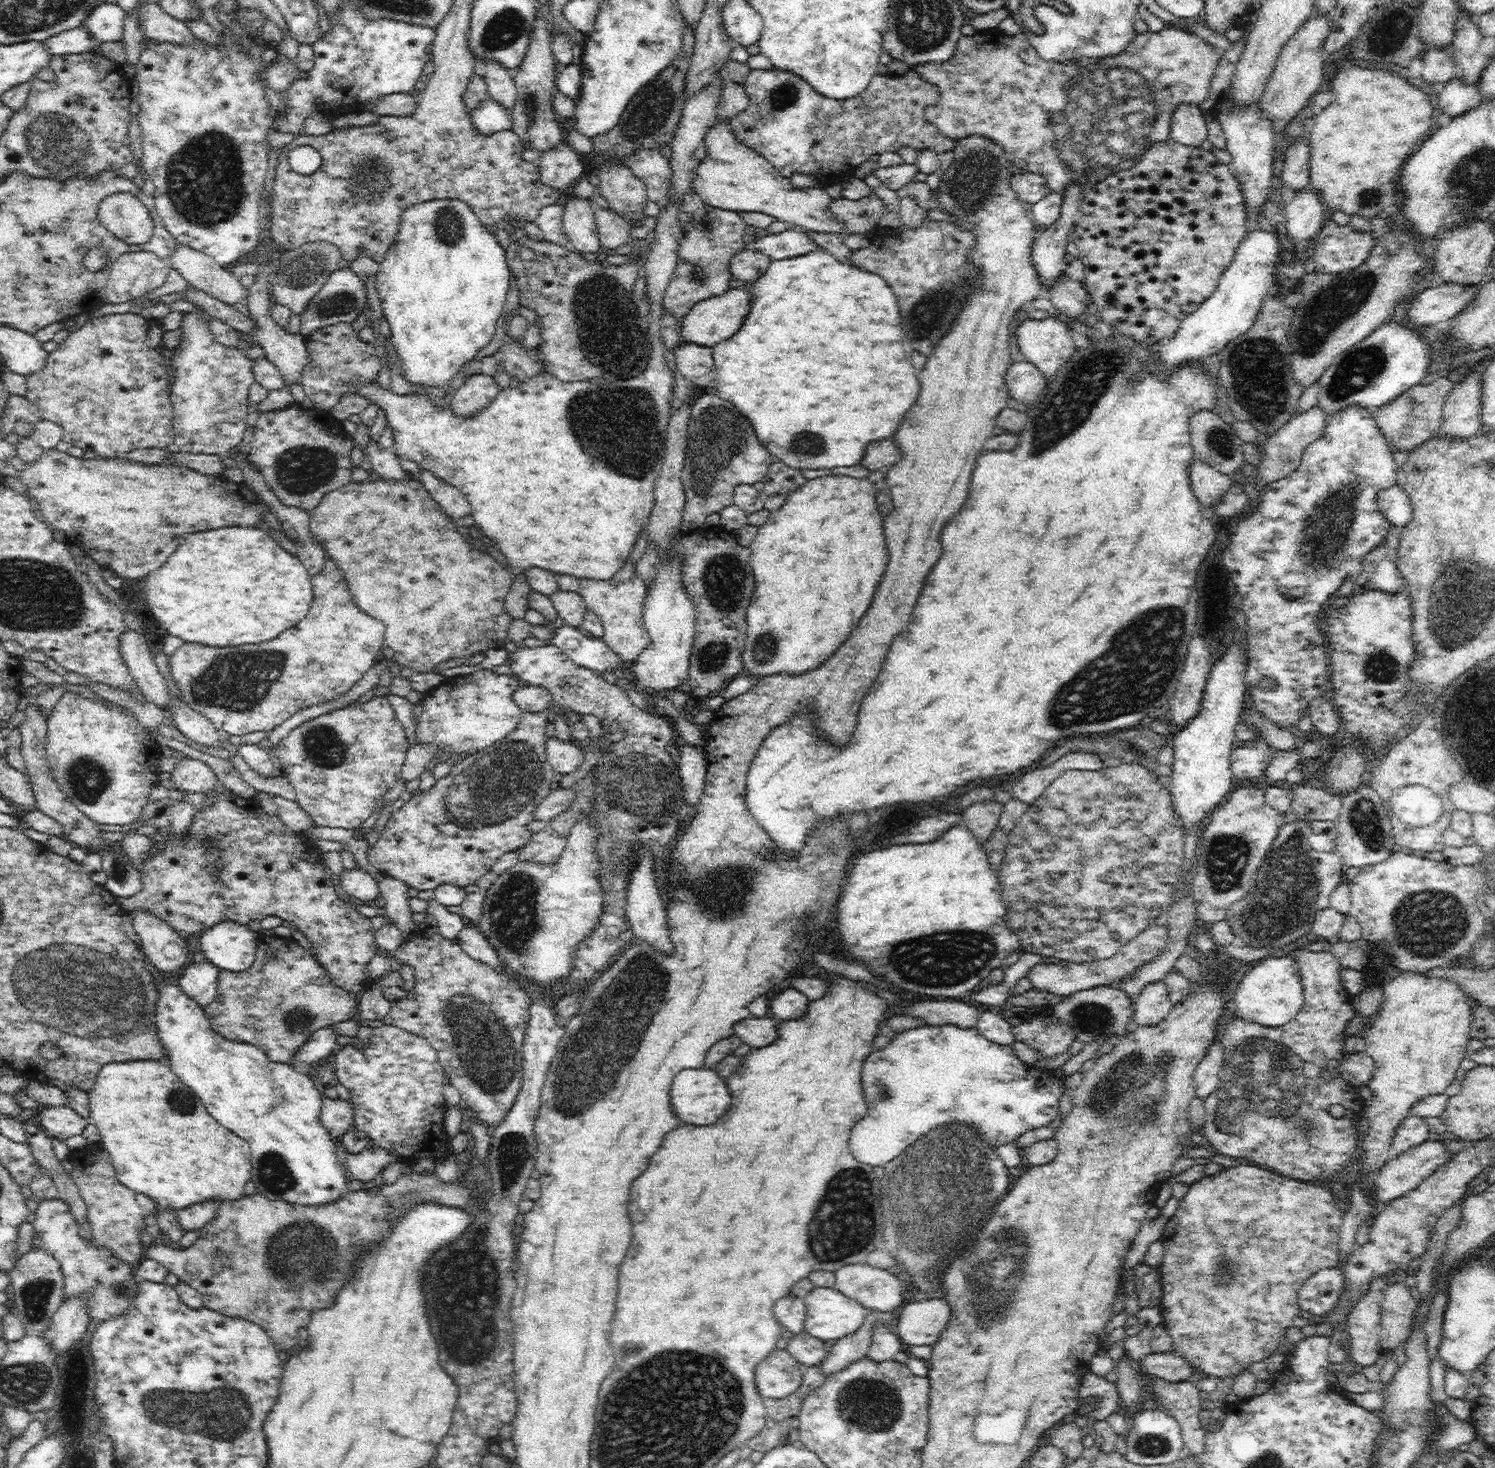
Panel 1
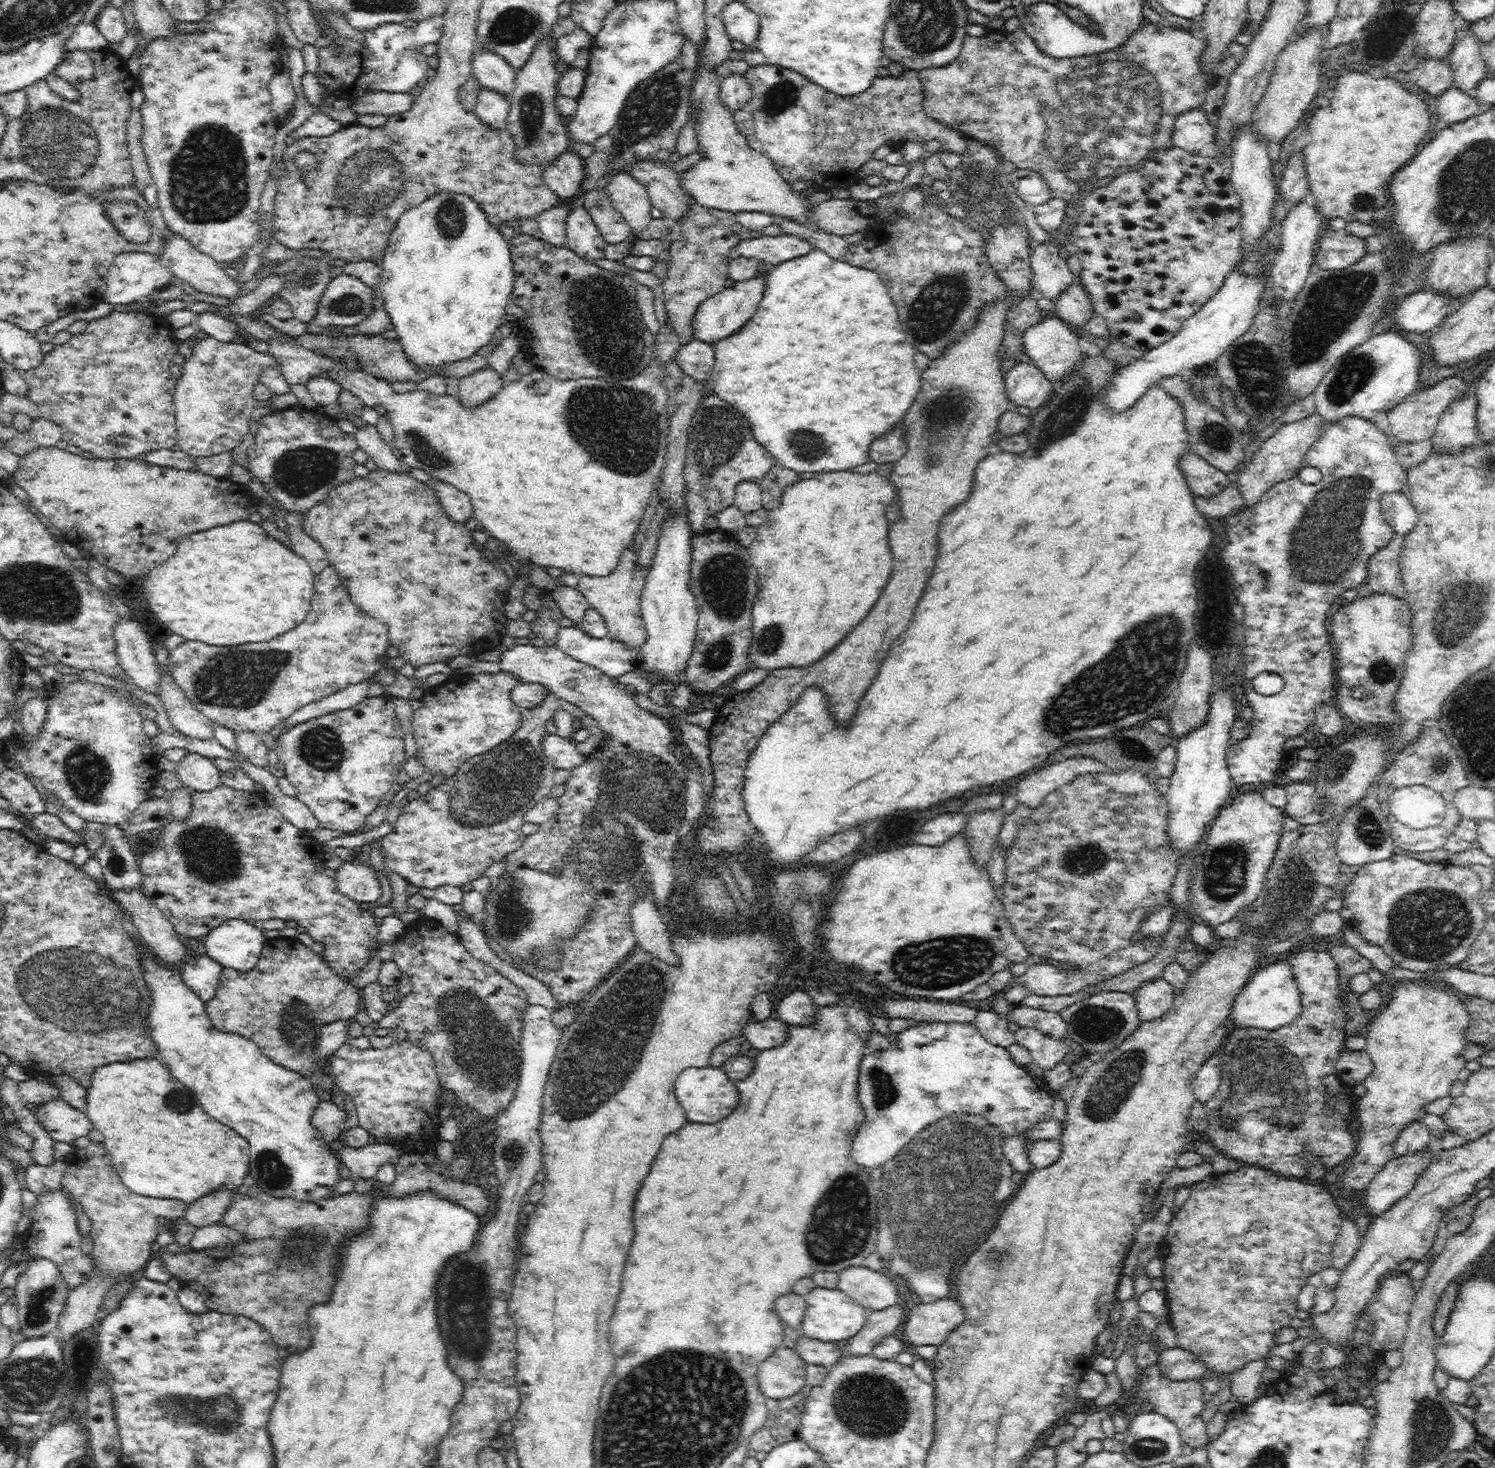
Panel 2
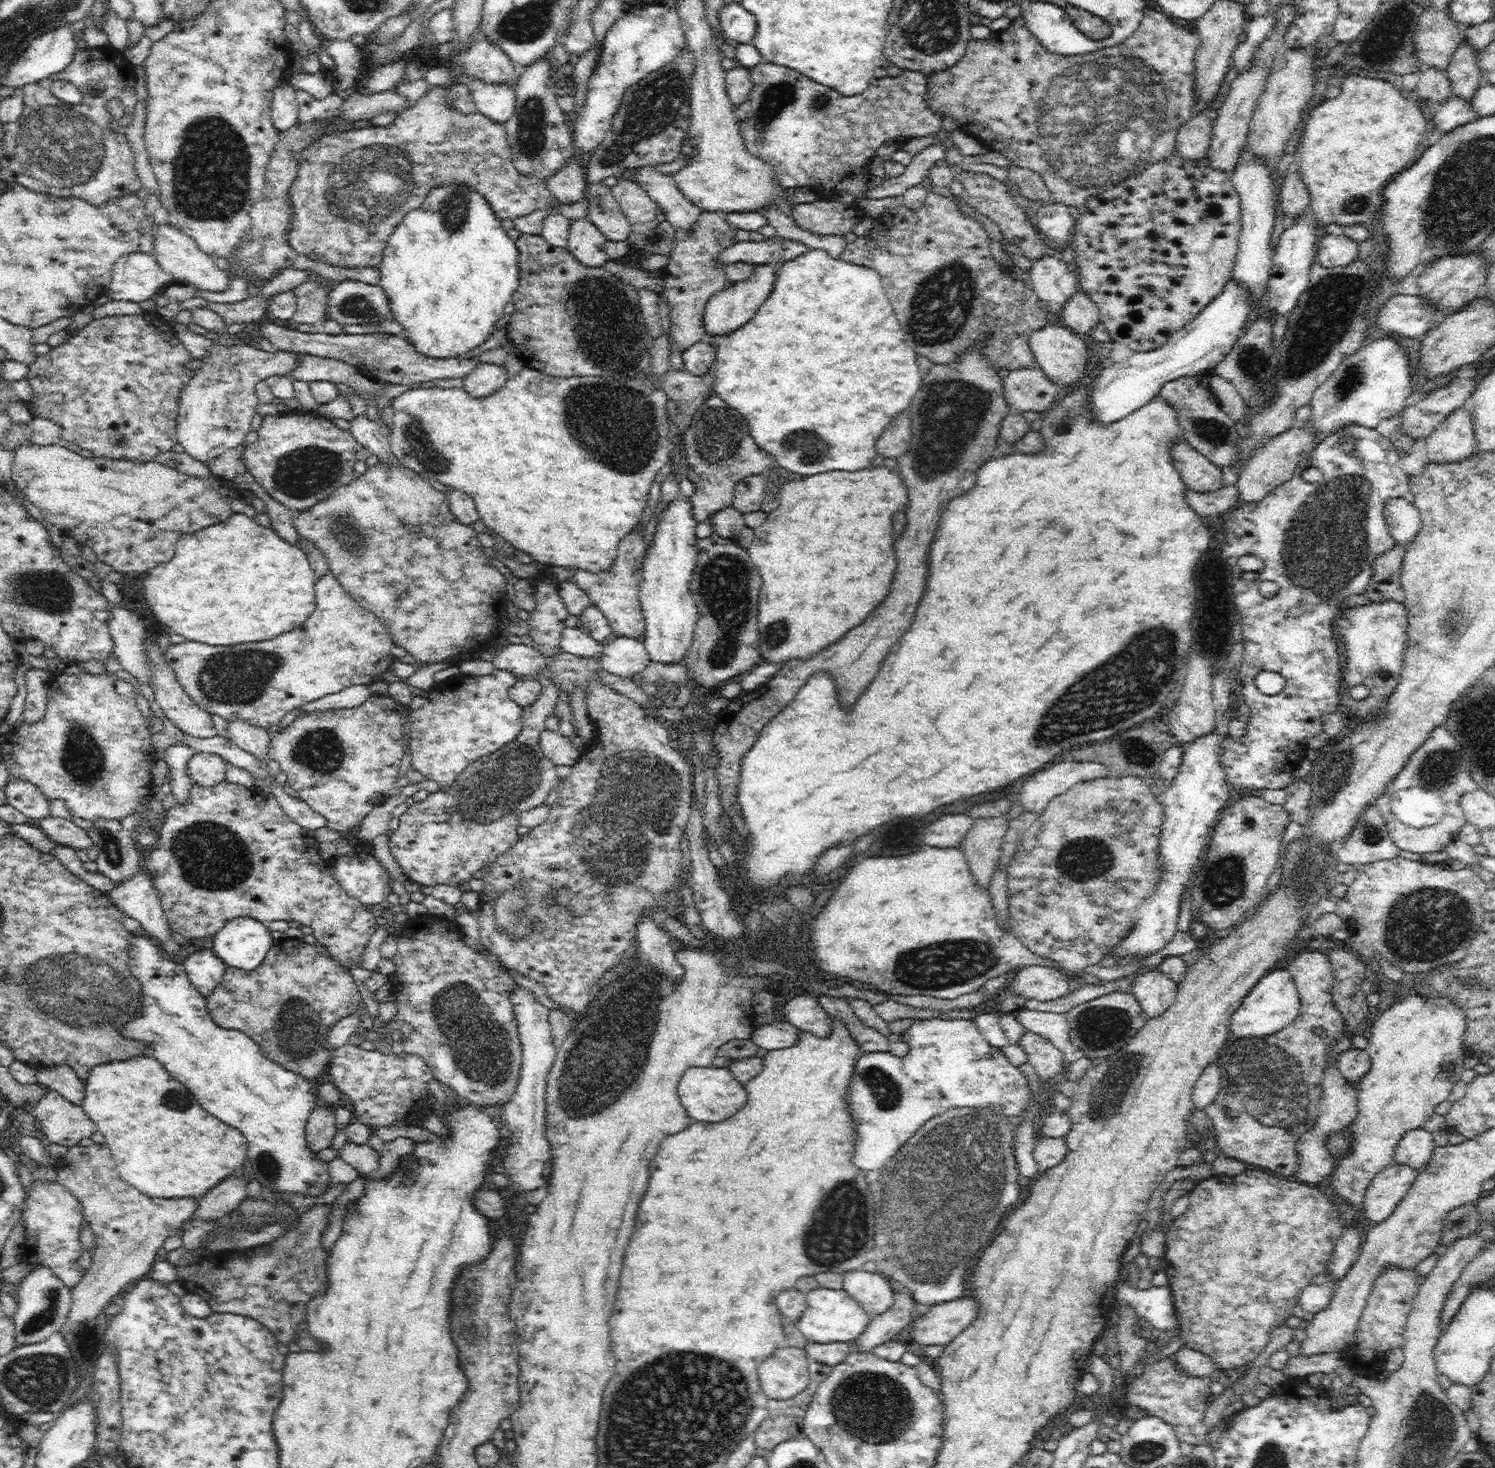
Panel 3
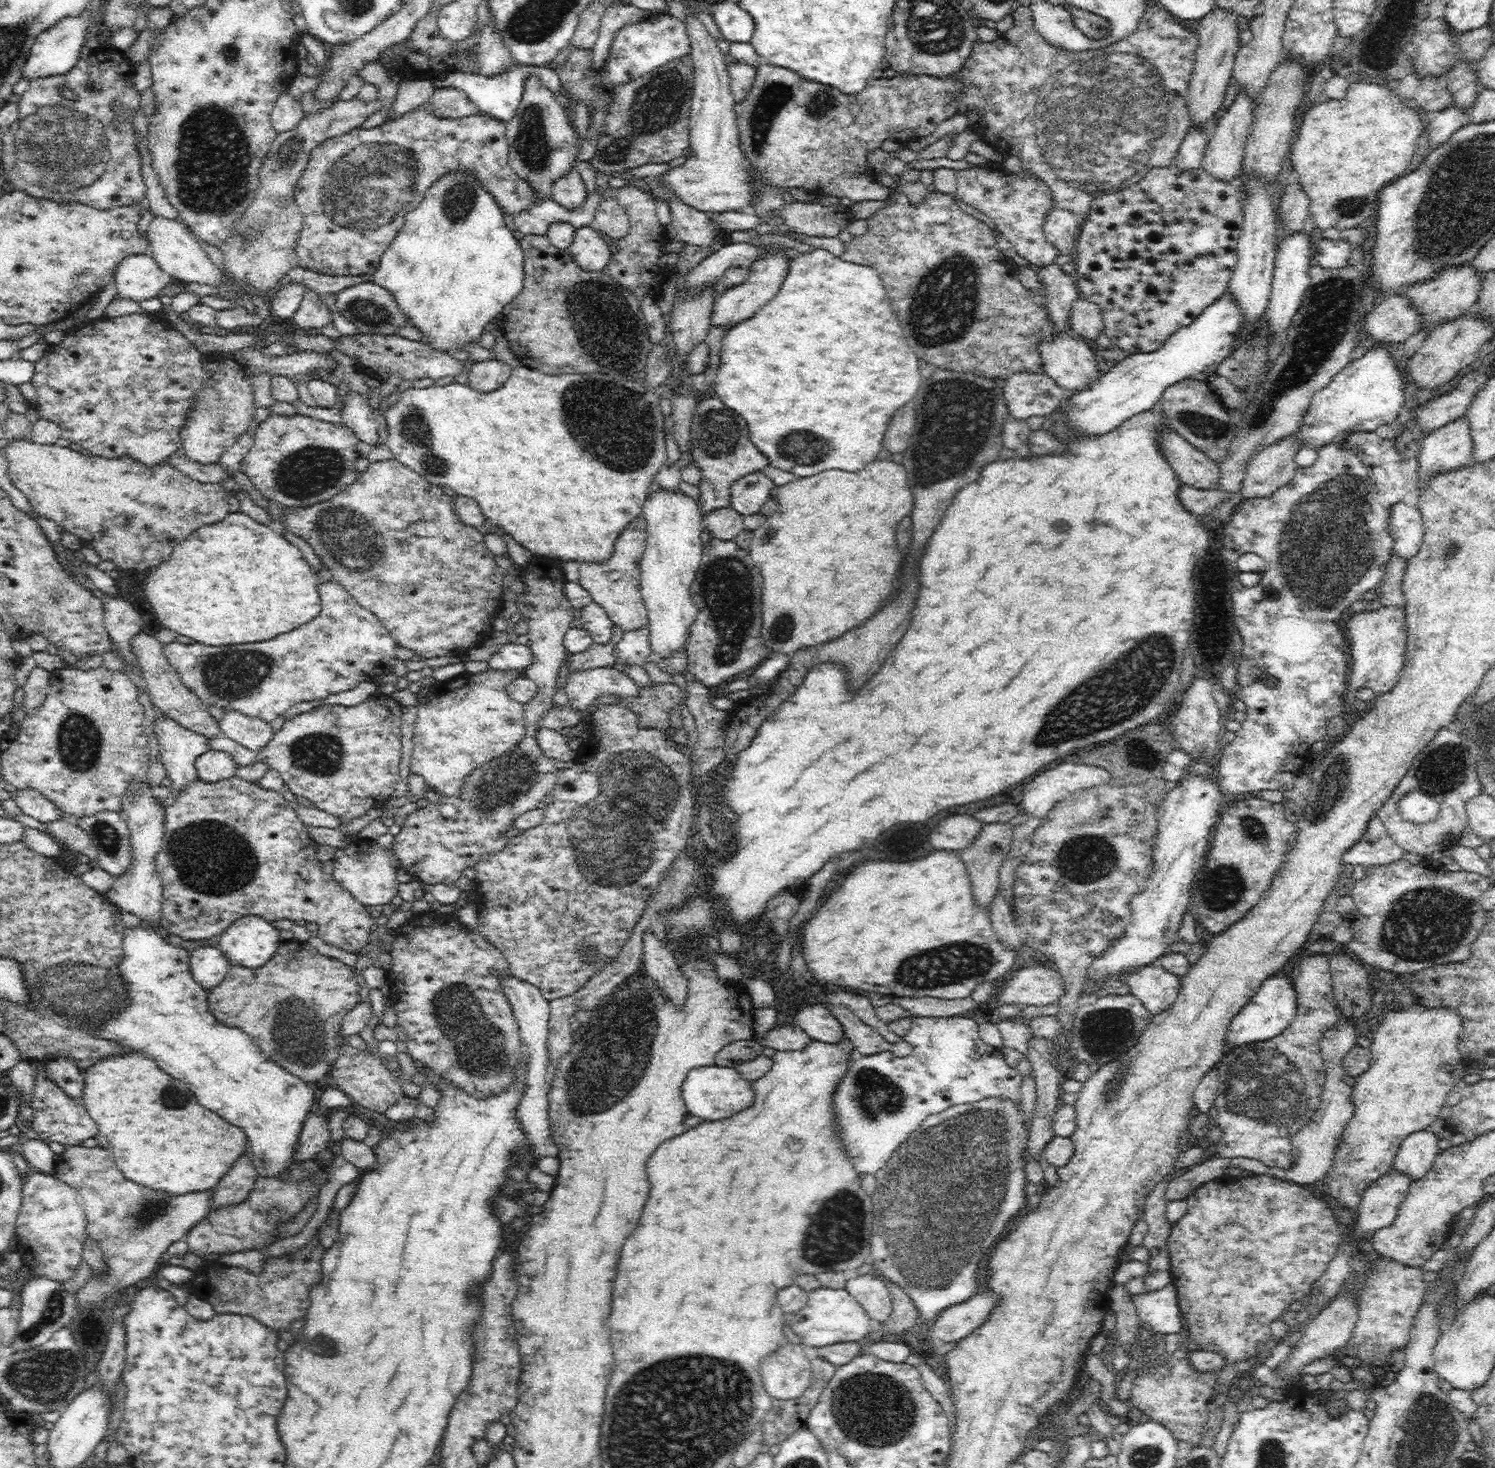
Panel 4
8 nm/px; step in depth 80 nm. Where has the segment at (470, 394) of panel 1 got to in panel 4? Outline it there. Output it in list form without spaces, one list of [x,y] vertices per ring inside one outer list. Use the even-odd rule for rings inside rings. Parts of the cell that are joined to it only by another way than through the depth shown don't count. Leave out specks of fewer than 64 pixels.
[[[496,359],[476,361],[470,366],[468,385],[478,392],[492,392],[508,380],[512,371],[510,365]]]

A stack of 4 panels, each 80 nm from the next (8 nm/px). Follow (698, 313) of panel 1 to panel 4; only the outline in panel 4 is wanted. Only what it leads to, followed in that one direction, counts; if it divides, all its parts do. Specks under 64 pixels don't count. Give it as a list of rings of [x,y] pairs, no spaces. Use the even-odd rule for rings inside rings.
[[[768,245],[765,247],[765,253],[749,266],[749,280],[740,286],[727,288],[721,295],[714,298],[710,323],[717,327],[732,328],[740,324],[742,320],[754,316],[754,312],[758,308],[762,308],[767,302],[770,302],[771,298],[774,298],[774,295],[778,294],[788,275],[791,259],[788,255],[784,255],[784,247],[782,246]]]

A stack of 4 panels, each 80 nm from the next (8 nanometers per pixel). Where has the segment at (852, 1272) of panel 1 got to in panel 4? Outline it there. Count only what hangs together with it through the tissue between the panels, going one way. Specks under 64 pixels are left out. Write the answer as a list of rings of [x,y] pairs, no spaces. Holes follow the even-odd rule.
[[[858,1275],[847,1280],[845,1289],[863,1306],[870,1319],[884,1323],[893,1308],[887,1283],[873,1275]]]

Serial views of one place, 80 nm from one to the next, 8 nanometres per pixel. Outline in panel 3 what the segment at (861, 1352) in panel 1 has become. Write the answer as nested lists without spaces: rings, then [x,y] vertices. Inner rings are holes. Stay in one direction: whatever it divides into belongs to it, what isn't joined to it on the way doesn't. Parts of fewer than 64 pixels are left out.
[[[898,1290],[894,1295],[894,1302],[890,1309],[882,1314],[871,1317],[864,1332],[853,1341],[855,1350],[860,1352],[872,1352],[875,1346],[884,1344],[892,1336],[900,1334],[906,1326],[914,1323],[914,1306],[916,1301],[908,1290]]]

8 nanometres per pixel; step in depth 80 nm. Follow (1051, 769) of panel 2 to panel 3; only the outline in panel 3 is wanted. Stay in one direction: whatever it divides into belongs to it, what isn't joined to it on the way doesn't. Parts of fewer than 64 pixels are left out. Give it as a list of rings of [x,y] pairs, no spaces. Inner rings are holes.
[[[1070,762],[1066,766],[1052,766],[1024,782],[1018,802],[1026,812],[1038,814],[1054,796],[1070,790],[1078,782],[1104,778],[1106,774],[1106,768],[1096,762]]]

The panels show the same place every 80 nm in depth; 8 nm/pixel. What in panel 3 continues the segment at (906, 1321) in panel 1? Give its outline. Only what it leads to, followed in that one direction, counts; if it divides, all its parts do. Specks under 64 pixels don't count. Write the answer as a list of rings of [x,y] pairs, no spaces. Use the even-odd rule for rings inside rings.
[[[962,1297],[928,1306],[925,1315],[912,1324],[911,1337],[919,1344],[946,1346],[966,1330],[978,1316],[978,1303],[974,1297]]]

